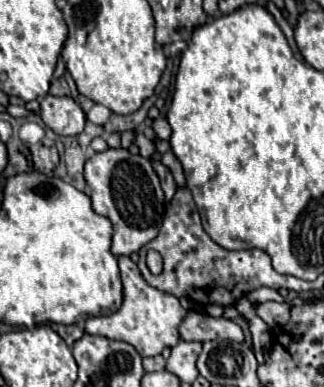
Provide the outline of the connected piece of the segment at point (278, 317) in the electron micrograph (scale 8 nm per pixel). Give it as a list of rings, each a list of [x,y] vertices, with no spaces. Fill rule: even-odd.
[[[275,301],[255,303],[255,313],[269,327],[279,327],[279,325],[283,325],[289,319],[289,305],[287,303],[275,303]]]

